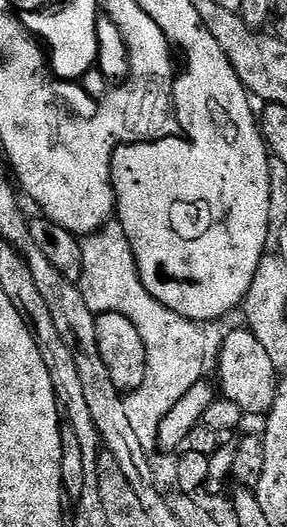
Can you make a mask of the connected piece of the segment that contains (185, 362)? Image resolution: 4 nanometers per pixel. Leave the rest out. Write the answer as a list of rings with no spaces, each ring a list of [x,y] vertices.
[[[111,220],[101,226],[96,233],[87,234],[81,239],[84,252],[84,272],[80,289],[84,304],[95,316],[116,312],[128,316],[140,332],[140,340],[146,345],[146,371],[144,384],[125,395],[124,412],[128,412],[128,424],[132,424],[135,436],[140,440],[140,448],[148,452],[158,450],[160,423],[172,407],[182,399],[184,392],[192,384],[203,381],[202,369],[206,366],[206,338],[202,335],[203,327],[188,320],[160,304],[144,288],[140,272],[136,268],[136,256],[124,228]]]

